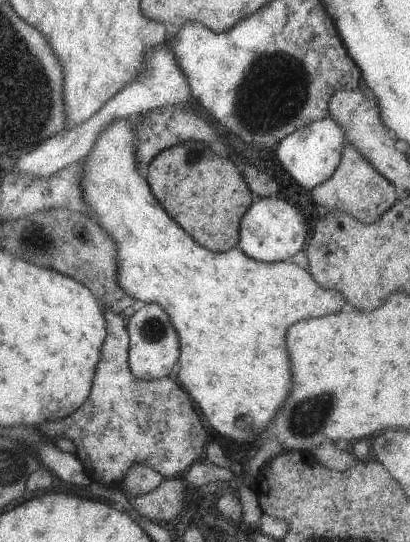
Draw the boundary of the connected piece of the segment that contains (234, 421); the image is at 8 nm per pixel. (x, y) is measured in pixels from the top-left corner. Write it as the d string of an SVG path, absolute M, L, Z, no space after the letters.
M145 114L113 119L100 130L82 162L85 168L81 180L78 180L82 201L99 218L99 226L115 243L119 288L137 305L157 302L173 322L179 338L177 383L189 392L191 400L195 400L197 408L215 432L238 442L253 442L261 438L262 430L272 421L290 389L291 374L283 342L287 326L297 320L339 312L345 300L337 292L325 292L306 270L289 260L264 263L247 256L237 246L221 254L197 246L197 242L193 242L155 202L148 182L143 180L144 172L139 174L135 170L133 120L141 116Z

